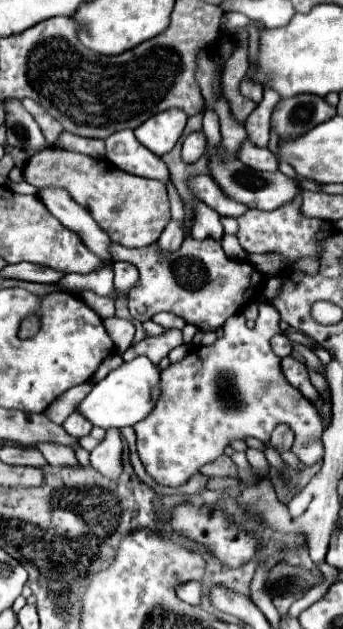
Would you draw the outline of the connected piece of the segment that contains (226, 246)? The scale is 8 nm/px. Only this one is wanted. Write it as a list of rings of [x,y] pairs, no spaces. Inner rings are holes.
[[[225,234],[221,241],[221,245],[227,256],[240,260],[246,258],[247,253],[239,244],[238,238],[236,236]]]

